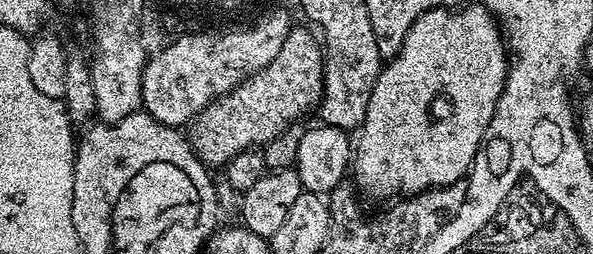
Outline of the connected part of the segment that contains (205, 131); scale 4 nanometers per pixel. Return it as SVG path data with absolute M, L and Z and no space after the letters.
M292 26L291 32L285 37L285 45L281 45L281 53L277 53L275 60L265 65L265 69L244 79L228 95L214 99L200 115L196 115L191 120L189 124L191 150L202 163L212 168L222 168L230 159L237 157L237 153L262 148L264 143L273 141L277 133L300 122L304 118L302 115L307 115L310 111L312 114L318 108L323 98L323 60L325 58L323 44L320 36L310 26L302 26Z

